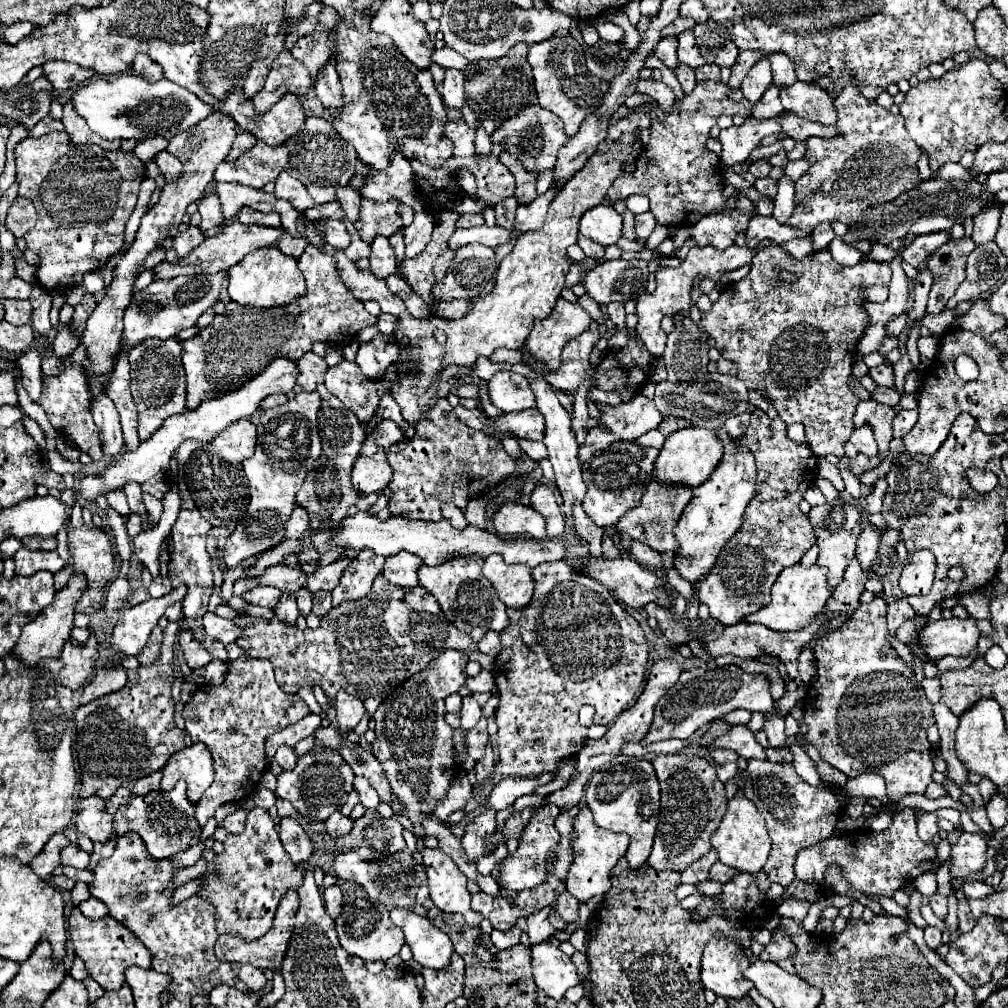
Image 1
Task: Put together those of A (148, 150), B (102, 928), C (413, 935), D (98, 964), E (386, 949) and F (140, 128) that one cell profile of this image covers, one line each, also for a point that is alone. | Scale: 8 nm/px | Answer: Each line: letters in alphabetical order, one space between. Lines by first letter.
A
B D
C
E
F

